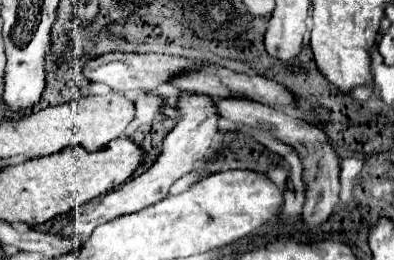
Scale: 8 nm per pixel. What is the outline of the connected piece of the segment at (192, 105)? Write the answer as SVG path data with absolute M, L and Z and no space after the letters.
M179 93L177 97L177 109L179 109L179 123L167 133L165 141L163 141L163 153L159 155L159 159L141 175L129 179L127 183L121 185L121 189L113 189L109 191L101 203L91 211L91 213L81 213L77 215L63 231L63 237L75 237L75 235L83 235L89 237L93 233L95 227L117 219L121 215L129 215L135 213L139 209L145 209L147 205L153 205L157 201L161 201L163 197L167 197L169 187L181 179L185 173L193 171L197 161L205 159L207 151L213 147L215 135L219 133L219 113L215 109L215 99L211 95L197 95L197 93Z

